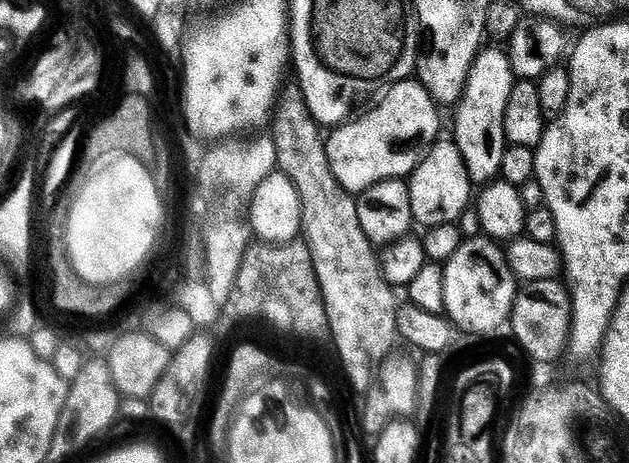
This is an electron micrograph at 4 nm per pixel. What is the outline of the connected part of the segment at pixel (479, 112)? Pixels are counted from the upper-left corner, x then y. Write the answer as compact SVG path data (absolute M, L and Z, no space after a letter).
M485 47L476 56L464 91L455 105L452 140L458 146L466 162L468 177L475 185L491 183L500 173L502 155L508 145L505 138L506 105L513 93L515 81L511 57L502 48Z

